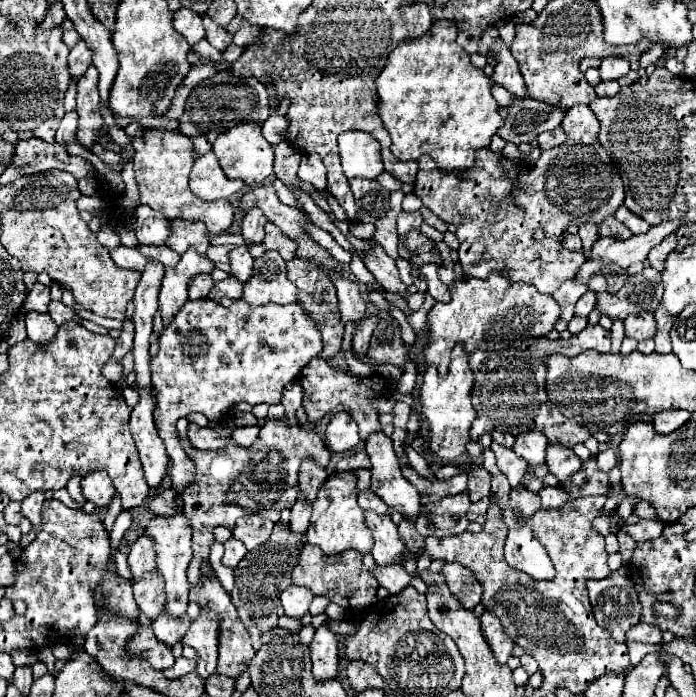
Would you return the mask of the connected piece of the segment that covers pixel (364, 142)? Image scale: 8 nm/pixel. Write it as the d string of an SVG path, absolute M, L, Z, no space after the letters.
M349 131L339 135L339 155L347 179L375 179L383 173L381 145L365 131Z

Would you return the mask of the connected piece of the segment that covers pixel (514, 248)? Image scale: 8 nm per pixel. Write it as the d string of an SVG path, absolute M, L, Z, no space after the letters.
M573 105L565 113L561 127L565 129L567 141L555 149L541 151L541 157L535 165L531 165L531 169L519 163L511 163L503 153L491 151L489 147L479 149L475 167L455 173L443 173L431 161L431 157L419 159L419 173L413 193L445 223L453 221L457 225L459 263L465 275L485 279L489 273L503 273L511 283L527 283L533 285L539 293L551 295L581 267L581 263L551 263L551 249L559 247L559 235L573 223L599 223L615 215L615 211L623 205L623 181L617 175L617 169L607 151L599 145L599 119L595 113L591 113L591 107Z

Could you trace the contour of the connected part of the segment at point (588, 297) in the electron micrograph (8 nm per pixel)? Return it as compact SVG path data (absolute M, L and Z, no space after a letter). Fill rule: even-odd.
M587 291L587 293L577 301L577 305L575 305L575 315L577 315L577 317L587 317L587 315L593 311L595 301L597 301L597 295L595 295L593 291Z

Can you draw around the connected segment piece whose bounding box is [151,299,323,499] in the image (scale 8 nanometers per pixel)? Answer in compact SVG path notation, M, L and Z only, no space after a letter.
M197 299L187 301L183 309L173 317L171 325L163 329L159 335L159 351L151 359L151 381L155 389L155 425L159 437L165 441L167 455L169 455L169 477L171 485L177 493L177 499L183 497L183 489L191 485L191 477L195 477L195 463L187 457L185 449L181 447L175 423L179 417L187 417L191 413L203 413L213 423L227 421L231 407L241 401L251 405L255 403L269 403L277 405L281 401L283 389L299 377L299 371L321 353L321 333L317 331L315 323L307 317L299 303L291 305L277 305L267 303L263 307L251 307L243 301L233 301L231 307L223 307L211 299Z

